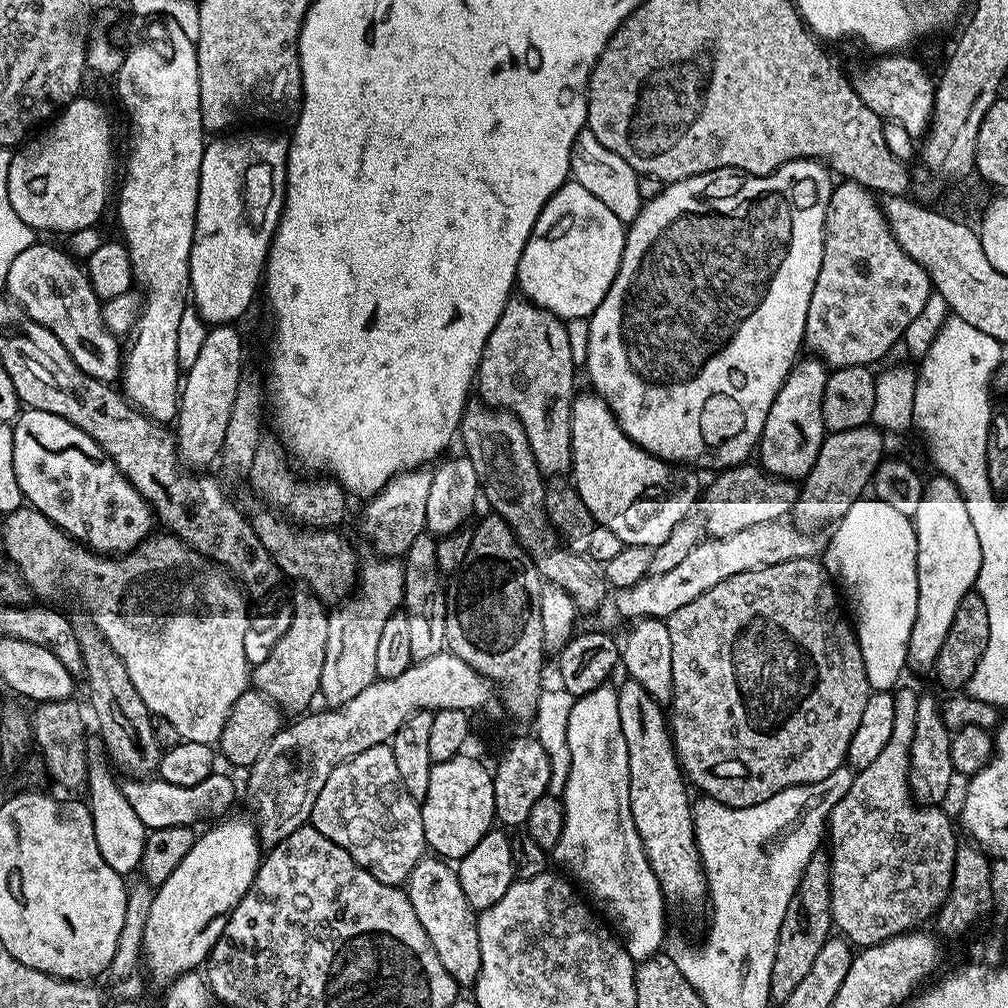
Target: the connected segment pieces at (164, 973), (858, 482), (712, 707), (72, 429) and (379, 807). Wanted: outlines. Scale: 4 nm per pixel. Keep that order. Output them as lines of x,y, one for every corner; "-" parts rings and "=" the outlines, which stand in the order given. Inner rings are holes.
221,819
209,827
209,832
201,831
178,870
155,889
150,918
146,918
142,960
161,986
169,985
184,972
199,969
207,961
228,915
250,890
260,868
262,845
255,823
251,819
232,819
=
875,426
828,432
814,466
799,485
800,497
791,510
791,519
805,530
820,530
823,524
835,525
846,510
850,510
850,506
869,491
872,475
886,456
883,438
881,429
=
819,559
791,560
778,566
734,574
726,578
726,582
718,582
718,586
694,598
694,602
686,602
682,610
674,610
674,614
666,618
670,642
674,646
674,694
670,705
670,735
672,746
676,749
676,758
680,761
681,773
693,789
701,788
705,797
720,804
731,808
745,808
766,802
766,798
787,788
822,782
822,778
830,778
834,770
845,767
850,738
854,738
854,730
858,730
858,722
862,719
862,710
866,710
870,689
866,678
866,662
862,662
862,650
853,621
844,617
840,600
842,604
842,596
833,573
825,572
=
24,408
12,424
14,434
14,474
18,474
18,486
22,490
25,501
37,512
42,513
50,522
54,522
73,540
101,554
123,554
140,547
153,535
152,522
154,513
122,475
118,466
114,466
111,458
78,426
66,422
66,418
58,418
58,414
50,414
46,410
=
388,744
362,750
362,754
337,766
334,774
326,778
326,786
322,786
322,794
318,794
318,802
314,802
310,823
326,838
330,838
330,842
342,846
342,850
346,850
346,854
350,854
358,866
374,874
374,878
383,884
403,885
418,862
426,856
426,834
422,830
420,804
406,790

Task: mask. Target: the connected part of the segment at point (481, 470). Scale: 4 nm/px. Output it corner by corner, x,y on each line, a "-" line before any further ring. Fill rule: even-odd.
472,398
460,419
458,440
464,443
463,455
474,462
483,499
488,499
492,507
489,509
512,527
522,550
528,552
541,577
569,592
581,613
594,611
604,600
604,573
587,555
573,552
549,520
544,509
546,477
534,458
522,422
506,408
492,408
483,400

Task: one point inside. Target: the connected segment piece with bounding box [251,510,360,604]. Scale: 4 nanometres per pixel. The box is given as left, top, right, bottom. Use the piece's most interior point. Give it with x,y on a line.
320,558

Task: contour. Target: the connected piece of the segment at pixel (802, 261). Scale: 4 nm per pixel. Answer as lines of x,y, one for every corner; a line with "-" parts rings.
791,160
790,162
783,164
778,170
774,170
765,176
749,176
747,174
741,174
735,168
719,168
718,170
703,172
702,174
694,174
685,180
675,180
673,184
664,184
663,187
661,187
661,192
658,193
653,200
645,199
643,201
640,213
632,219
631,224
627,225
624,238
624,253
622,254
622,262
618,266
618,274
610,286
610,290
606,290
606,298
602,298
602,302
595,310
593,310
591,317
588,320
589,336
586,370
588,370
588,380
592,383
591,391
595,393
595,395
603,398
608,404
608,408
614,414
614,418
620,423
620,429
622,429
633,442
639,444
640,447
645,448
650,455
657,456
660,460
667,460
681,466
699,466
701,469
711,470
731,468
735,465
745,463
745,461
751,457
748,456
751,452
753,455
754,449
757,447
760,435
762,434
762,430
764,429
766,414
770,414
770,406
774,402
778,390
784,384
784,379
788,377
792,365
796,363
802,352
804,331
806,330
806,310
810,310
810,294
818,282
818,270
822,266
824,219
826,218
826,206
832,197
833,187
833,173
829,171
821,161

